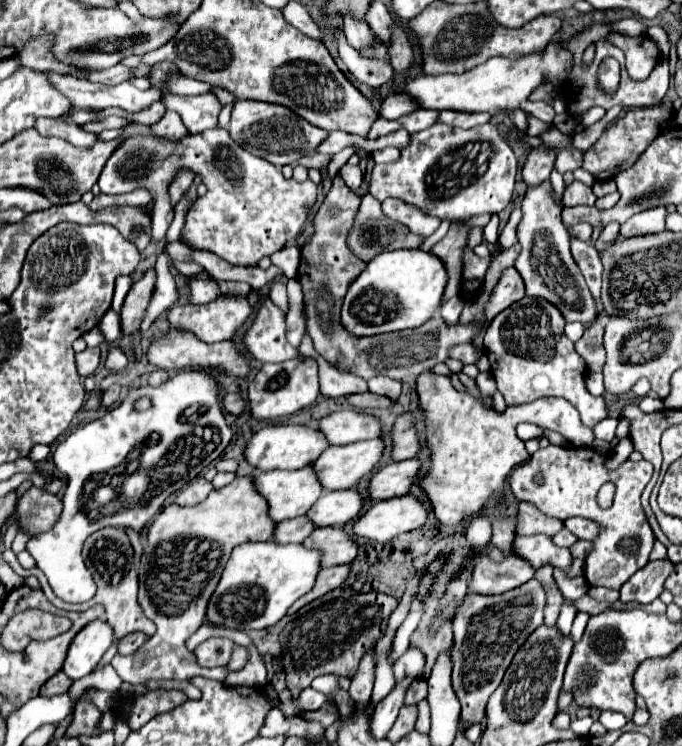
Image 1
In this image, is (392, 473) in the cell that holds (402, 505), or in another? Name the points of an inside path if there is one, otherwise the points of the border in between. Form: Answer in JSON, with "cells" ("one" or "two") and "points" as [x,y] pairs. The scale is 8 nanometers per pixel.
{"cells":"two","points":[[373,503],[380,502],[381,500],[388,500],[389,498],[396,498],[397,496],[405,496],[405,494],[409,493]]}

